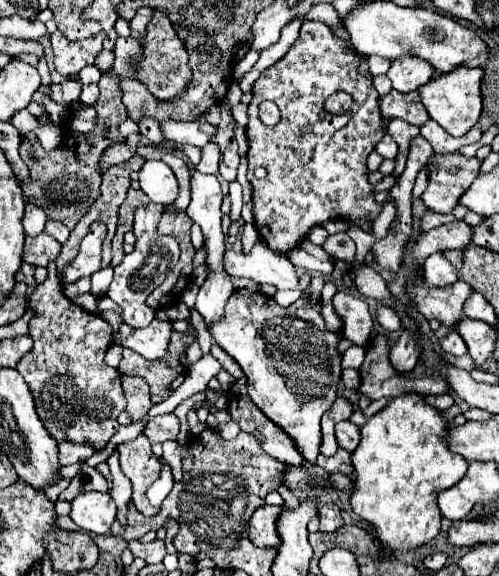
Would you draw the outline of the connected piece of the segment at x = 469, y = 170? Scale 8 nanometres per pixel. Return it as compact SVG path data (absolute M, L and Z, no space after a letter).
M459 152L443 154L429 160L431 174L429 174L429 188L421 196L425 206L435 212L451 212L473 180L479 176L481 162L477 158L465 158Z

